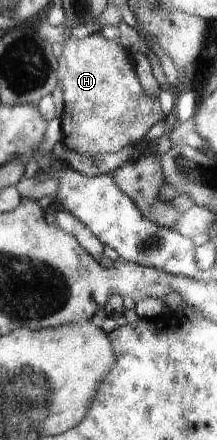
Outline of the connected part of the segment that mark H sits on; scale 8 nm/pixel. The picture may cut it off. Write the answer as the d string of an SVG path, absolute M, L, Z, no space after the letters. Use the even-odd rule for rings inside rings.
M101 32L93 33L84 39L68 39L63 44L63 52L59 56L59 86L63 91L63 112L60 118L62 128L61 142L71 150L88 156L99 156L119 152L128 148L130 144L139 143L141 138L149 132L163 118L163 110L159 106L159 99L149 97L141 88L141 82L135 74L131 58L125 54L117 42L103 37Z

